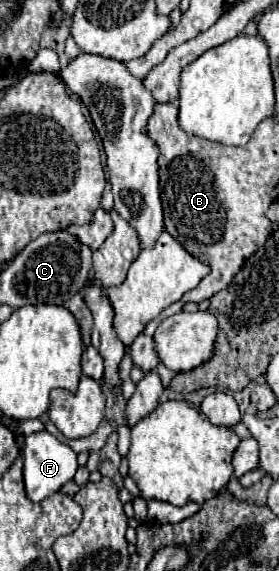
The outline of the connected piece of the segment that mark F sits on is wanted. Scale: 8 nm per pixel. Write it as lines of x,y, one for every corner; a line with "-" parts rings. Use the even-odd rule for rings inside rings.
47,431
31,433
25,437
25,447
23,447
23,483
25,483
25,493
31,501
43,501
45,497
57,493
67,481
73,479
77,471
77,455
73,453
71,447
63,445
57,441

